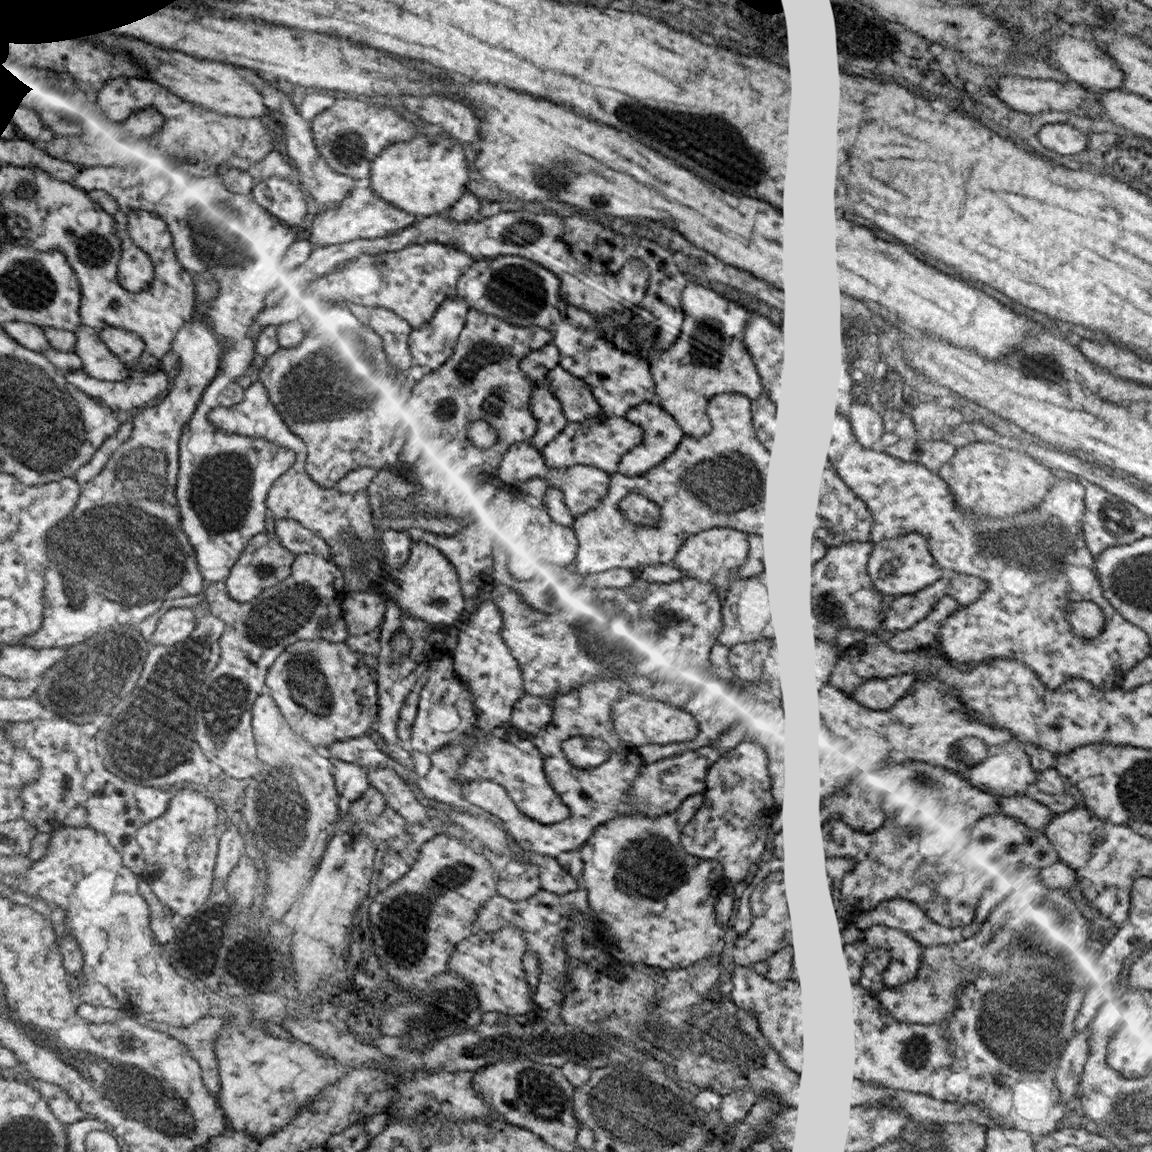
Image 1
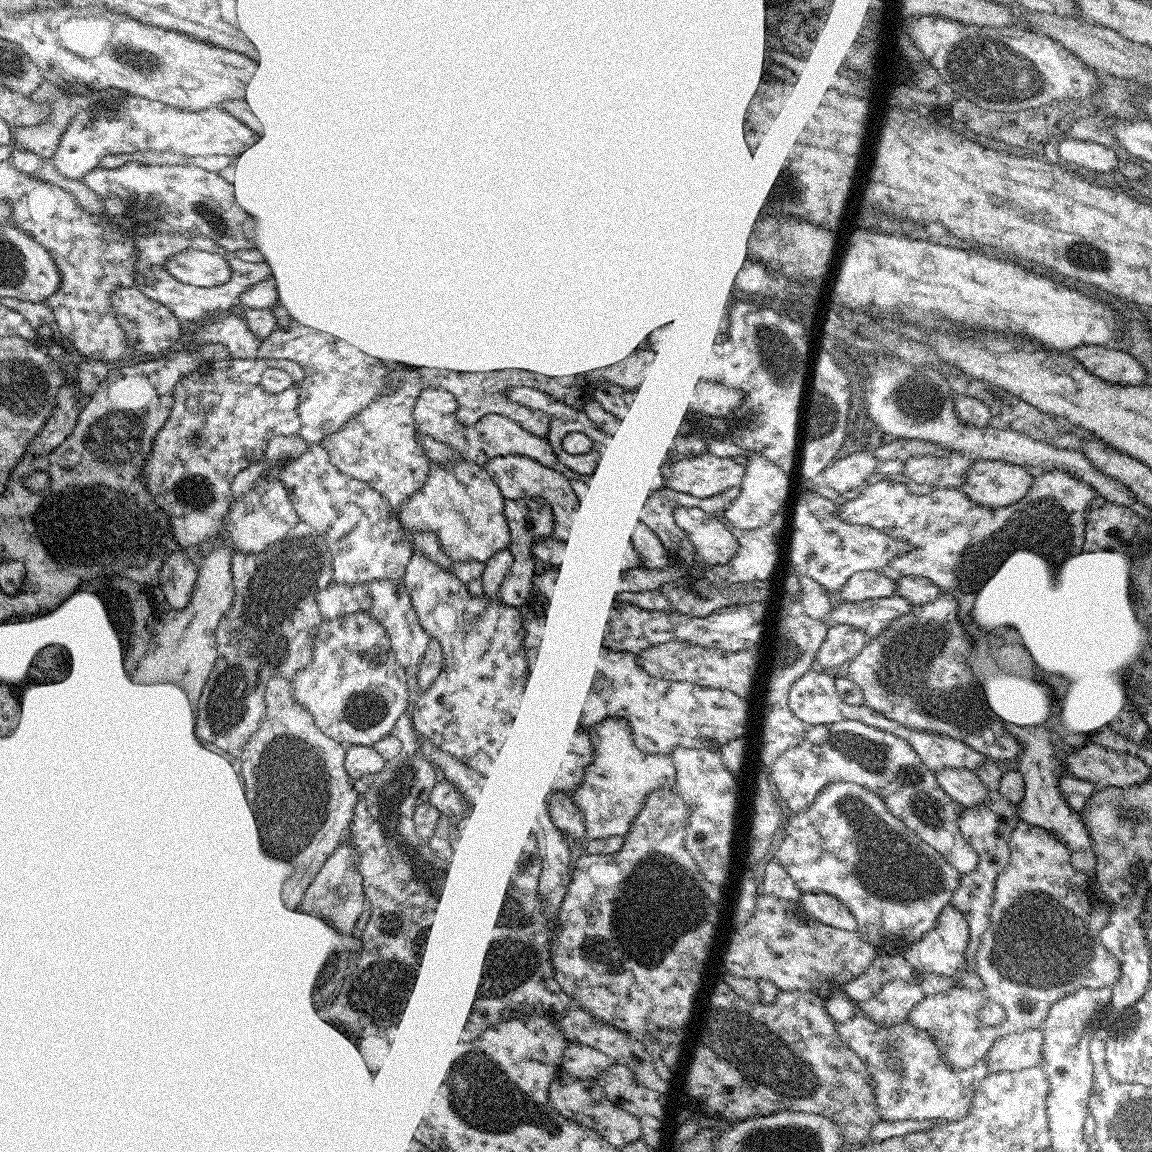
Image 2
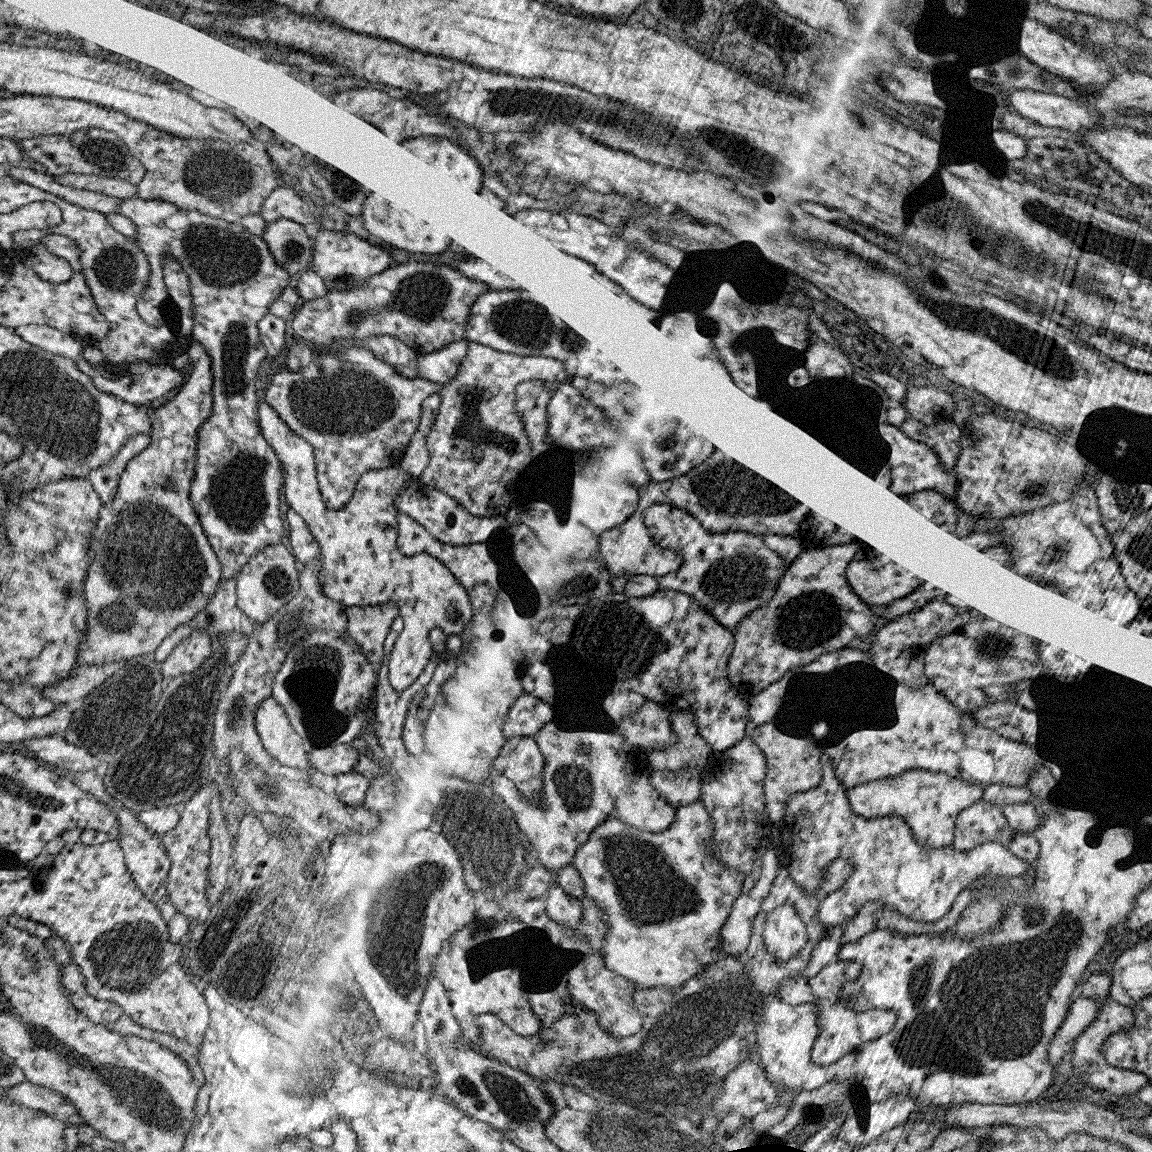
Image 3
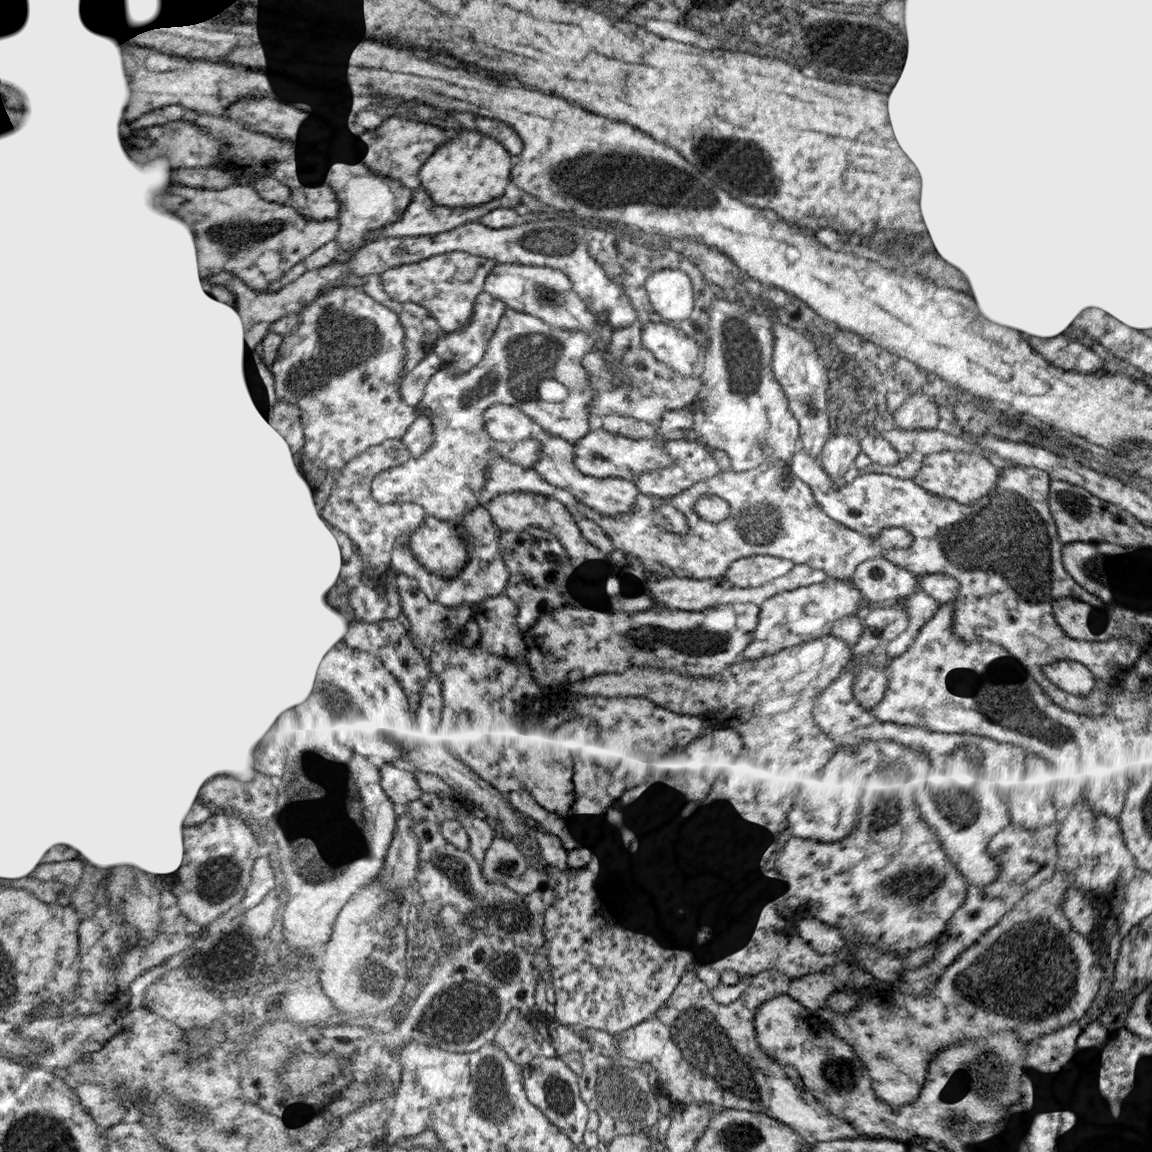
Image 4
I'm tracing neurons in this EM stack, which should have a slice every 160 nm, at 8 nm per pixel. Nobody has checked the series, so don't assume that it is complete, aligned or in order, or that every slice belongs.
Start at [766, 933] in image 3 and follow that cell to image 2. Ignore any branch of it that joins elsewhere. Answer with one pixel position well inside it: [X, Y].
[790, 950]

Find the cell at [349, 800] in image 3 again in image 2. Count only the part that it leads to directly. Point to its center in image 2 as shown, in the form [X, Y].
[360, 762]

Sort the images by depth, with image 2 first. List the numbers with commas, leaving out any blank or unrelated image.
2, 4, 1, 3

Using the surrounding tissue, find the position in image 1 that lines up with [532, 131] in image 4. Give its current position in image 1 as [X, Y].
[485, 116]

